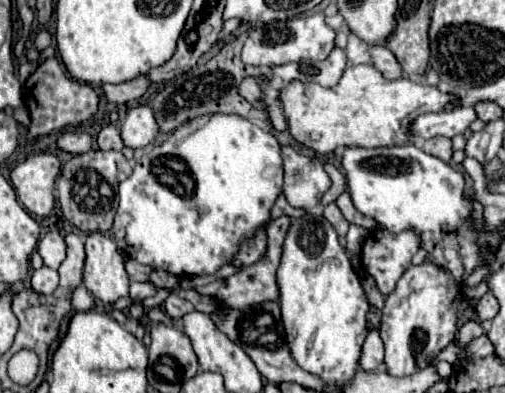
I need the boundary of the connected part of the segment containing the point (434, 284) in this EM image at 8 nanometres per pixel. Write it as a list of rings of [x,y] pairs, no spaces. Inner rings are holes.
[[[429,260],[407,268],[407,272],[397,282],[395,292],[385,300],[383,320],[379,328],[385,344],[385,366],[391,376],[409,376],[419,372],[421,368],[427,366],[427,362],[431,362],[435,354],[443,350],[443,346],[449,346],[455,340],[459,302],[461,302],[461,284],[451,276],[451,272],[431,264]]]

